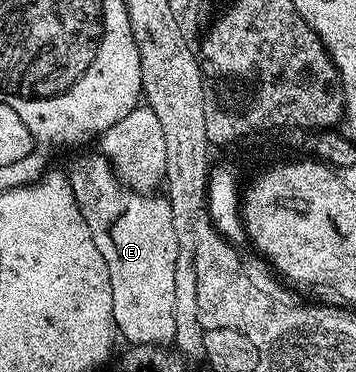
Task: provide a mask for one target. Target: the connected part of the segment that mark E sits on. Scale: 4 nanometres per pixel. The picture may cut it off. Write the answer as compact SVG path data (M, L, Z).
M106 157L91 158L79 171L73 174L73 185L75 188L75 200L85 211L87 227L93 236L93 244L97 244L97 252L105 256L105 268L109 268L109 284L113 288L113 320L115 321L116 331L123 334L128 339L128 343L136 346L167 346L175 341L175 313L173 312L173 303L175 293L177 293L177 284L173 281L173 276L177 272L177 256L179 255L179 245L177 244L177 232L173 228L173 212L169 208L166 197L156 195L151 192L140 192L124 184L119 175L115 173L115 167L111 165Z

